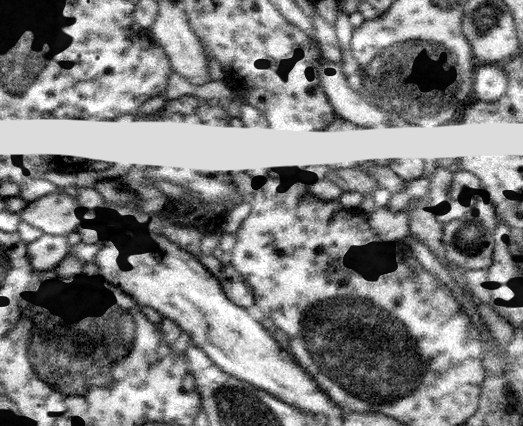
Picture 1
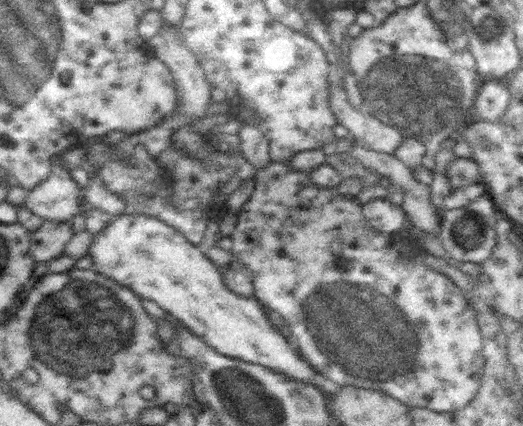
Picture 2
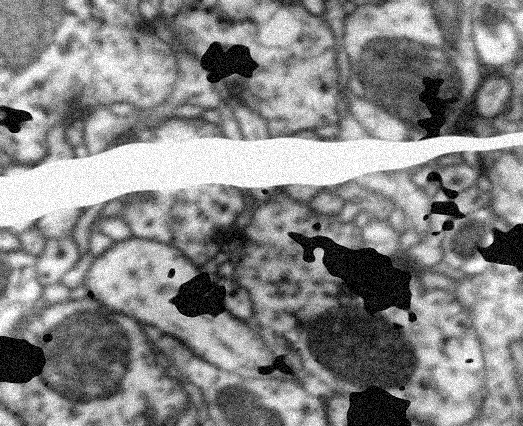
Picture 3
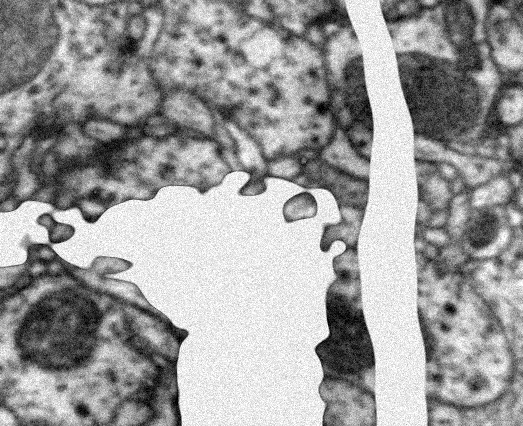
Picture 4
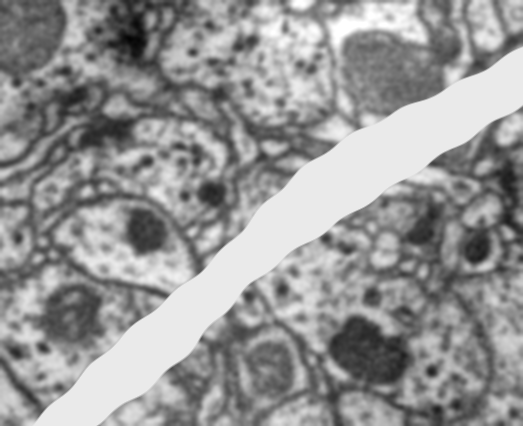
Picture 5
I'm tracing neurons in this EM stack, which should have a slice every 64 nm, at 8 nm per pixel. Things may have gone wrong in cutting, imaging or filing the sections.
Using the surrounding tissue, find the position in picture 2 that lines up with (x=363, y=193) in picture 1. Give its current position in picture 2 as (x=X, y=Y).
(x=363, y=178)

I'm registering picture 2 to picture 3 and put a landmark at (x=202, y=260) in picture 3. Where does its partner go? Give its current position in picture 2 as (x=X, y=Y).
(x=200, y=237)

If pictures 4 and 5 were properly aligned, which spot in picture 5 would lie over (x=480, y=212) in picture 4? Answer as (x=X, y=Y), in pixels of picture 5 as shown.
(x=473, y=231)

